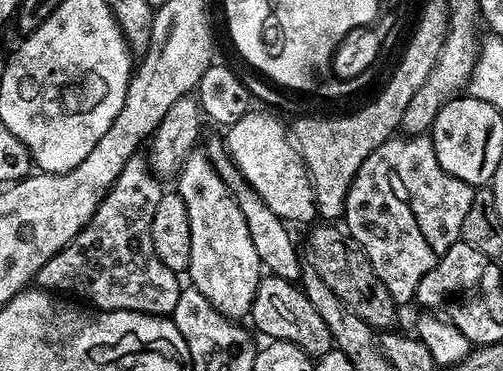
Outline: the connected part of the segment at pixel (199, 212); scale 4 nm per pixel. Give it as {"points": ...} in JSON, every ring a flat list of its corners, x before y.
{"points":[[194,150,185,158,177,175,177,191,185,202,185,210,189,212,189,266,185,273,190,287,201,290,221,314,230,320,239,322,250,317,253,298,257,294,257,286,261,279,261,265,257,246,253,246,253,238,249,238,249,226,245,226,245,214,241,214,241,206,236,202,230,186,217,174,213,162,206,151]]}

